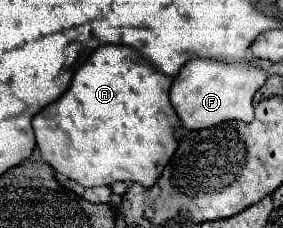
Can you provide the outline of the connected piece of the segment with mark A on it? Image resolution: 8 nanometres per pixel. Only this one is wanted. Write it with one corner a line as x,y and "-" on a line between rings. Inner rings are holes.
105,45
97,49
73,73
69,89
33,117
43,161
83,187
111,185
115,181
151,187
181,137
181,123
169,101
171,83
171,77
141,63
129,47

